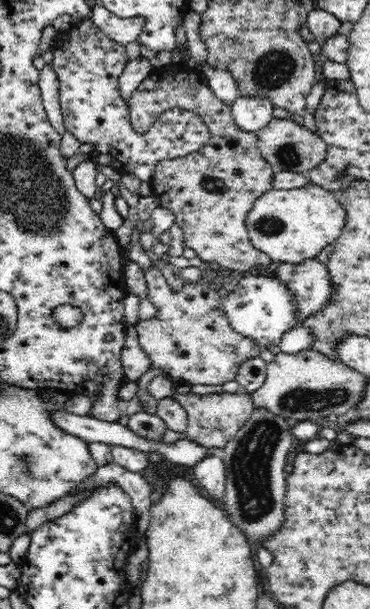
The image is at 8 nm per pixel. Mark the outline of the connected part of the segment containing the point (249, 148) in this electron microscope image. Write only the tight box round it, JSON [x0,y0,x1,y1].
[127,62,276,272]

